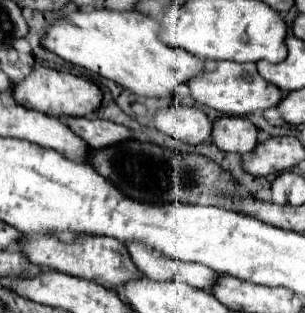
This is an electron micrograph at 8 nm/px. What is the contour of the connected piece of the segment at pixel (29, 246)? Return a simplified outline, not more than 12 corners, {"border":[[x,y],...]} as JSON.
{"border":[[24,238],[38,266],[106,288],[144,276],[110,238]]}

